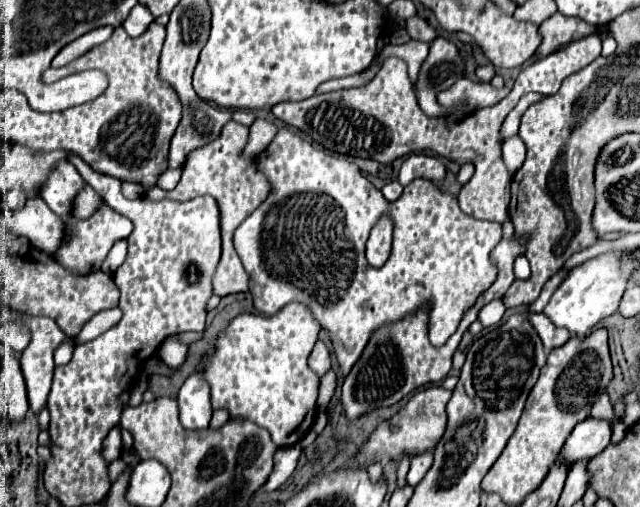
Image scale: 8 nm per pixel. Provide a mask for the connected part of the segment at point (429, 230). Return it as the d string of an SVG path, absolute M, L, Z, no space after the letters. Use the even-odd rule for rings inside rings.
M289 126L277 131L267 149L255 157L255 163L271 183L271 193L237 227L233 237L235 249L249 275L249 293L255 309L275 315L287 303L303 303L331 335L341 375L351 371L379 327L397 323L421 309L425 309L429 317L429 341L435 347L443 345L455 333L463 311L495 281L497 269L489 255L501 241L501 225L465 215L453 195L437 189L427 179L415 179L405 187L399 199L387 201L350 158L326 150L306 133ZM383 215L391 217L395 225L393 247L385 265L375 269L365 259L365 243Z

